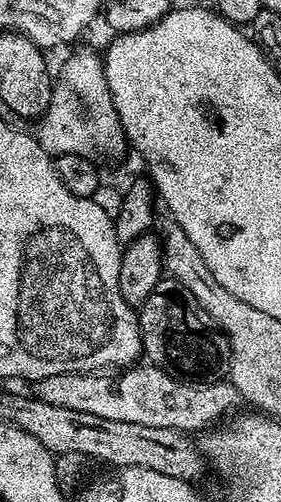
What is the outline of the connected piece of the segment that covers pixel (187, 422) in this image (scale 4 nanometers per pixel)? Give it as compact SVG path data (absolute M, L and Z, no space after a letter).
M134 363L118 372L112 381L109 375L100 372L92 373L64 373L63 375L47 375L43 379L32 382L32 396L43 403L51 403L51 407L67 407L70 411L83 411L86 415L99 415L99 419L119 419L119 423L143 423L143 427L167 427L182 431L205 431L216 426L224 413L232 411L239 405L236 389L228 380L206 381L204 383L190 383L180 381L165 373L159 366L152 363Z

